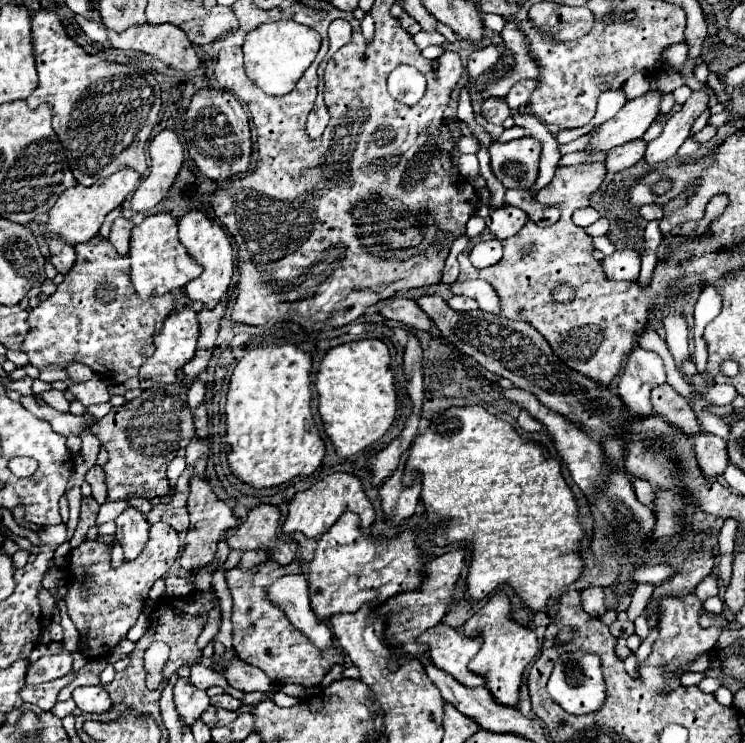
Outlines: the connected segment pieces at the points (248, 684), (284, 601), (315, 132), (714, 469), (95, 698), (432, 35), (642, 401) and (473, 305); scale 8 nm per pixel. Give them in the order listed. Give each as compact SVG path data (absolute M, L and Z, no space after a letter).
M232 660L230 666L224 668L222 676L228 680L228 684L236 690L242 692L276 692L276 686L272 680L258 668L242 662L242 660Z
M302 572L298 574L284 574L268 588L266 596L274 606L284 610L288 620L308 636L318 648L326 648L332 644L332 632L326 624L318 622L310 598L308 598L308 582Z
M320 86L320 92L318 92L318 98L314 102L314 108L308 116L308 122L306 122L306 132L310 138L320 138L324 128L328 126L328 120L330 120L330 114L328 114L328 108L324 104L324 98L322 98L322 86Z
M706 432L692 436L692 440L694 440L694 454L702 470L702 476L704 478L722 476L728 466L728 454L726 454L724 440L718 436L706 434Z
M82 686L76 688L72 694L72 700L82 712L92 712L92 714L102 714L108 712L112 706L112 700L108 692L102 686Z
M418 32L414 36L414 42L420 46L420 50L424 50L426 46L442 46L446 42L446 38L440 32Z
M634 348L624 366L616 394L624 402L630 418L648 418L652 414L650 392L666 382L662 358L656 352Z
M452 296L448 300L448 306L454 310L460 310L460 312L468 312L468 310L476 310L478 302L474 298L466 298L466 296Z

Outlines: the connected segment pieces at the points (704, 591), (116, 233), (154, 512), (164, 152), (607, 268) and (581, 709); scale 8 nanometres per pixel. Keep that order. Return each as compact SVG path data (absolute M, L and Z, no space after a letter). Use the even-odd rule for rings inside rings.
M714 572L704 576L704 580L696 586L696 592L698 592L698 598L702 598L702 602L710 596L716 596L718 594L718 576Z
M116 218L112 224L112 232L110 232L110 242L116 248L118 254L128 254L128 242L130 242L130 232L132 232L132 224L126 218Z
M172 500L170 504L152 506L152 510L146 514L146 520L148 520L150 524L166 522L166 524L170 524L176 532L186 532L186 530L188 530L186 500Z
M162 130L148 146L150 168L148 176L142 180L138 190L132 196L132 210L146 212L154 208L174 184L174 178L180 172L184 150L178 142L178 136L172 130Z
M616 250L612 256L604 256L602 270L610 280L636 282L640 274L640 256L634 250Z
M564 652L564 654L560 654L554 662L554 670L548 680L548 694L568 714L574 714L574 716L600 710L606 702L606 684L604 684L604 676L602 676L600 656L590 654L590 652Z

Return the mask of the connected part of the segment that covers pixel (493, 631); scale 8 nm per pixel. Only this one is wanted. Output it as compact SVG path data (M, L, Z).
M504 592L494 594L462 628L462 634L468 638L474 638L476 634L482 638L480 652L470 660L468 668L470 672L482 676L486 680L486 688L494 696L494 700L502 706L516 706L520 700L520 682L524 668L530 664L530 660L538 654L538 638L532 630L516 624L510 620L510 600Z

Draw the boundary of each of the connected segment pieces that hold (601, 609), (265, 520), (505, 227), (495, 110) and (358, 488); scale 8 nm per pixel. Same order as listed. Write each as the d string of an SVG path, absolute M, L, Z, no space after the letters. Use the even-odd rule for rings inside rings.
M588 586L586 590L582 590L582 608L590 616L602 616L606 612L606 606L604 606L604 588Z
M260 504L248 512L248 518L238 526L238 530L226 532L226 542L234 550L264 550L268 560L278 566L286 566L296 558L298 544L284 542L278 536L280 510L270 504Z
M504 206L504 208L492 210L490 216L486 218L488 230L490 230L498 240L506 240L506 238L514 236L526 222L528 222L526 212L522 212L522 210L516 208L516 206Z
M490 98L488 102L484 102L482 106L482 116L490 122L490 124L502 124L508 116L510 116L510 108L504 100L498 98Z
M336 472L332 476L326 476L324 480L320 480L318 484L314 484L310 490L306 492L298 492L288 508L288 516L286 522L282 526L284 534L294 534L300 532L308 538L318 538L324 532L330 530L330 526L344 514L344 512L354 512L360 516L360 526L368 528L374 520L374 508L368 500L368 496L362 490L362 482L352 476L352 474L344 474L344 472Z

